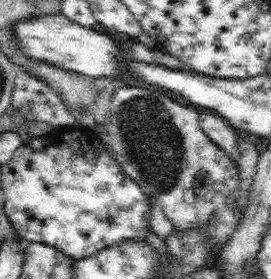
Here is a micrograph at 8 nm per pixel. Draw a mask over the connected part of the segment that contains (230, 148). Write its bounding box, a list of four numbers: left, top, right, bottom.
[198,114,240,162]

